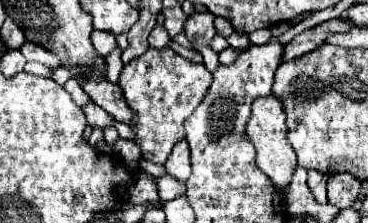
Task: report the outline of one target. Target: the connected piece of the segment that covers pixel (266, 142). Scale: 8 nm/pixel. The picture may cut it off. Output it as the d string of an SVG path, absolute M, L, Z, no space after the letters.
M273 94L263 96L263 98L255 98L253 102L253 112L251 118L247 122L245 134L249 138L249 142L257 148L257 166L273 180L273 184L277 188L287 188L289 180L291 180L291 172L297 164L297 156L293 152L293 148L287 142L287 126L285 126L285 112L283 112L283 104L279 98L275 98Z

